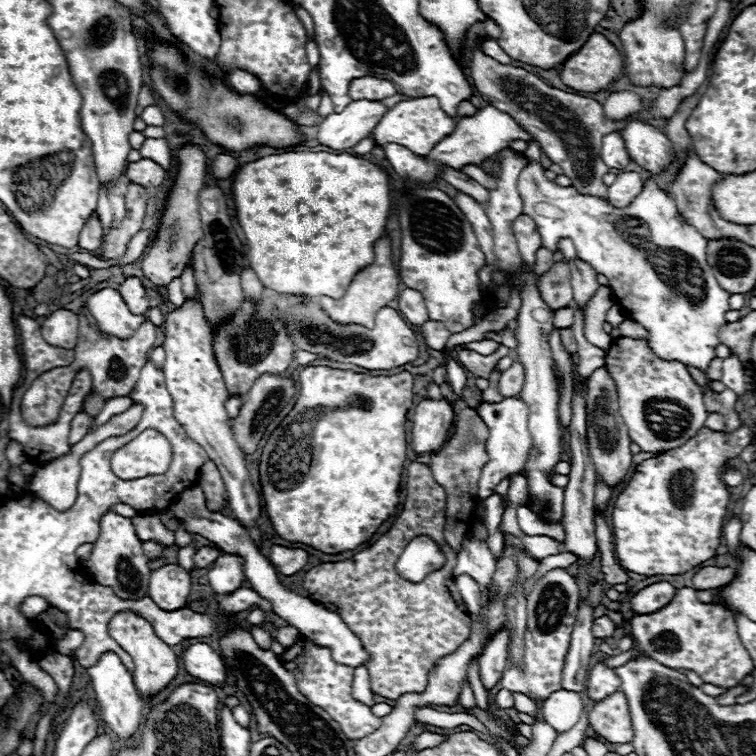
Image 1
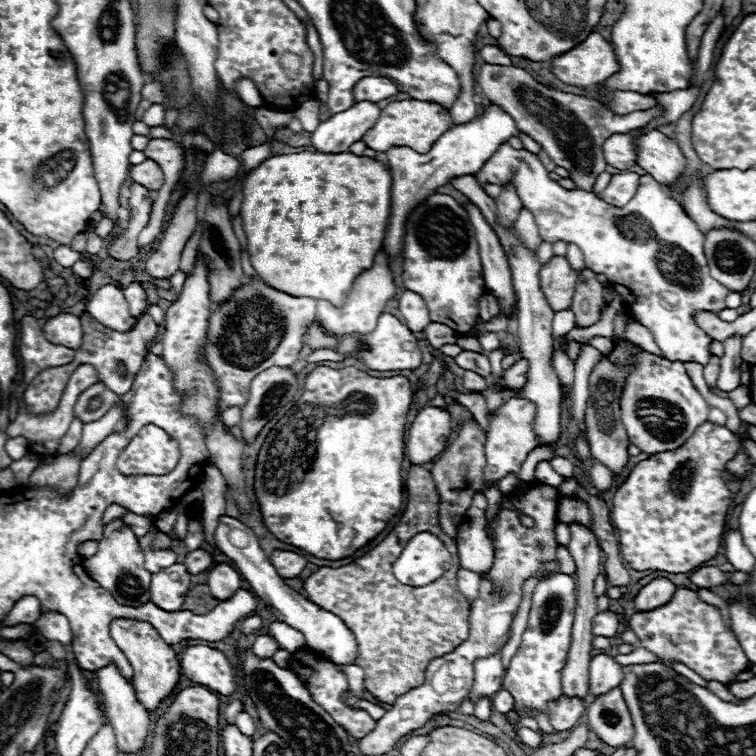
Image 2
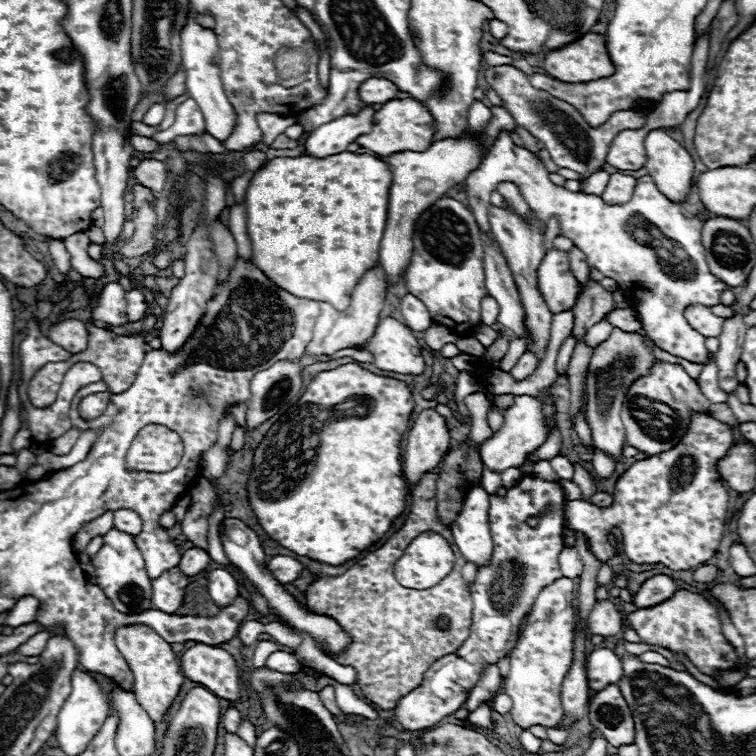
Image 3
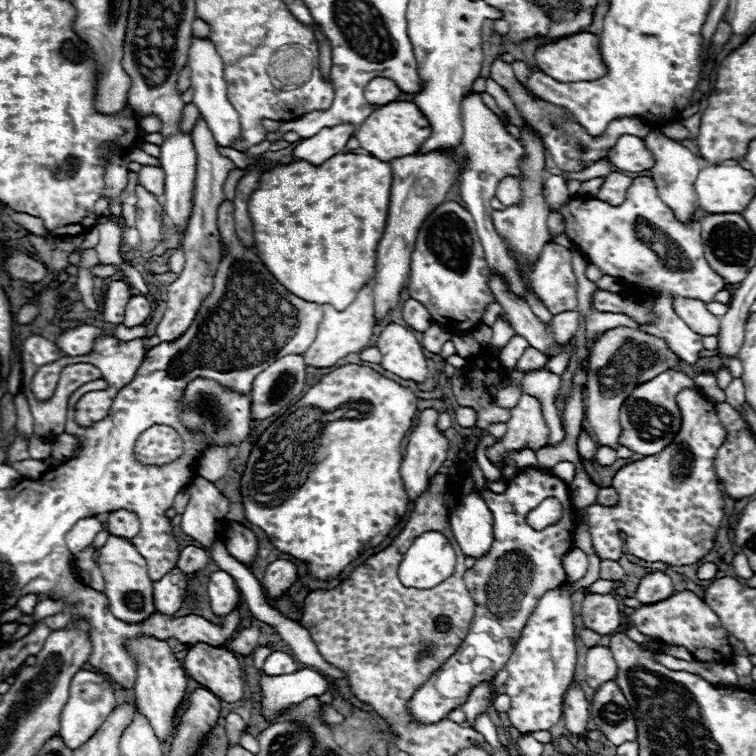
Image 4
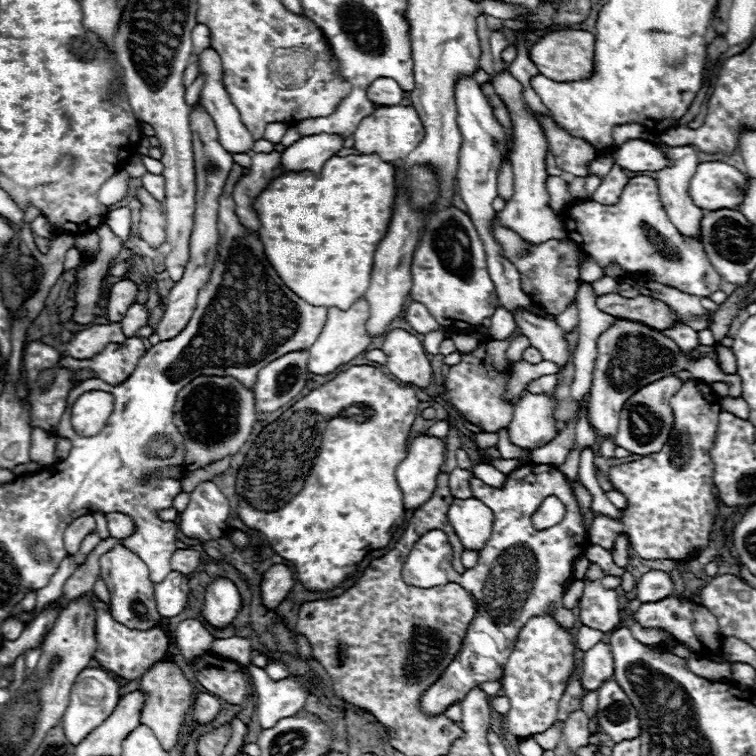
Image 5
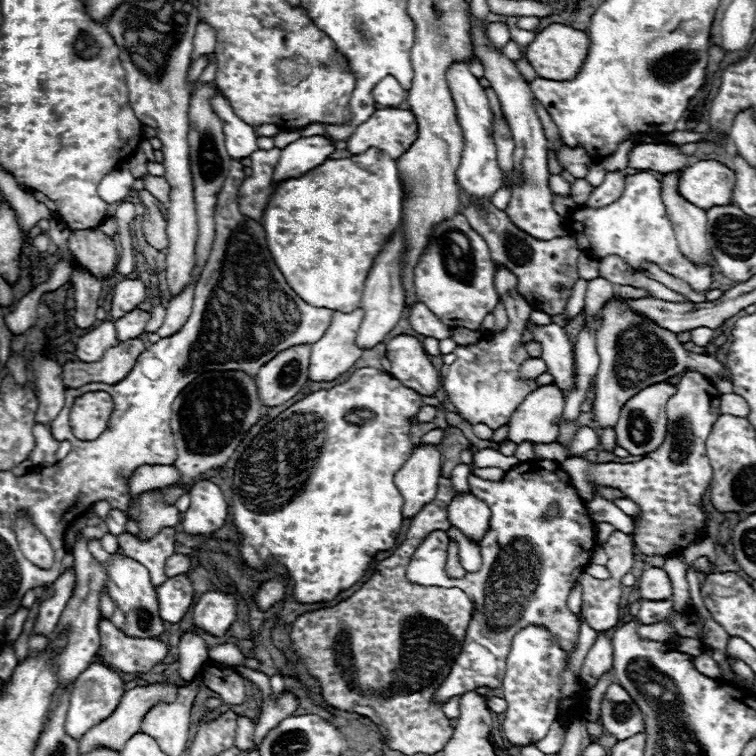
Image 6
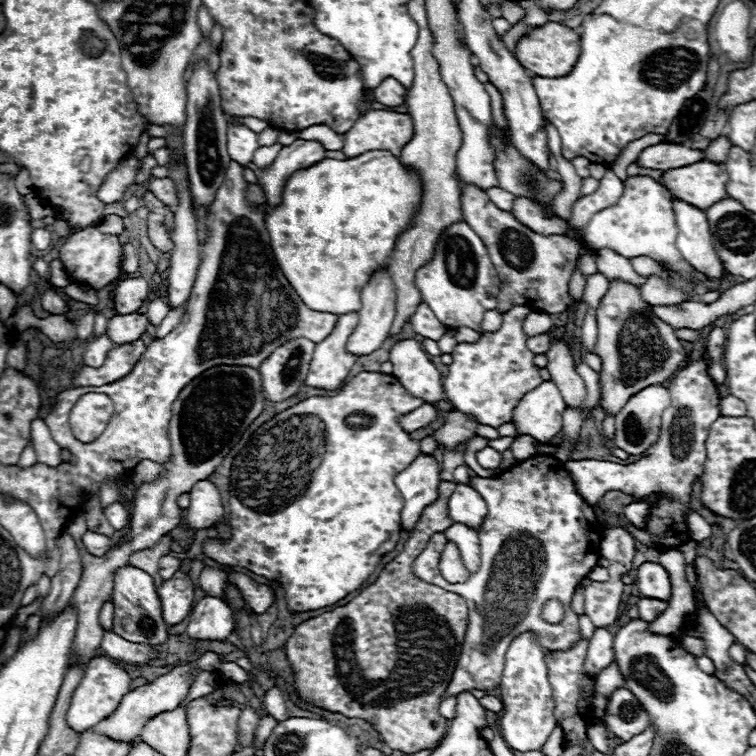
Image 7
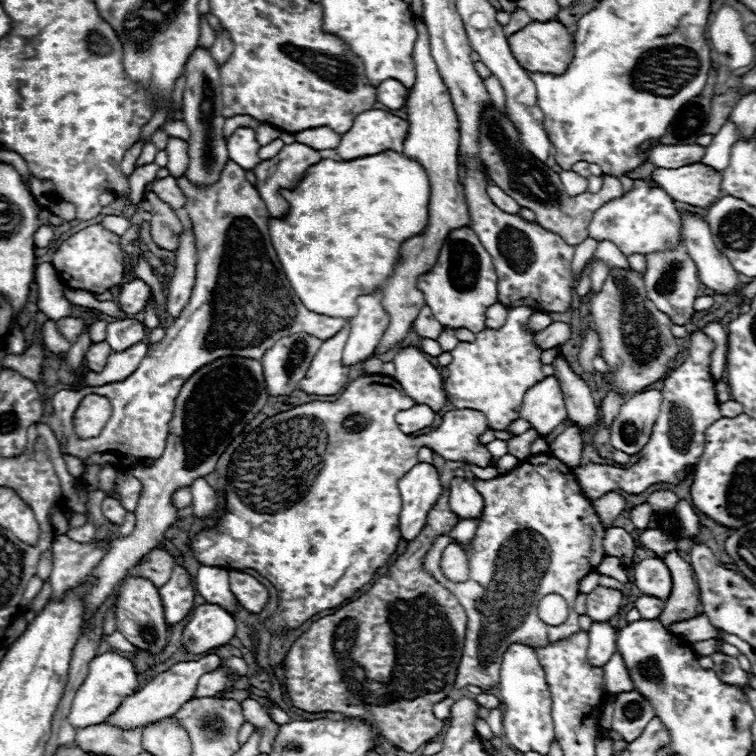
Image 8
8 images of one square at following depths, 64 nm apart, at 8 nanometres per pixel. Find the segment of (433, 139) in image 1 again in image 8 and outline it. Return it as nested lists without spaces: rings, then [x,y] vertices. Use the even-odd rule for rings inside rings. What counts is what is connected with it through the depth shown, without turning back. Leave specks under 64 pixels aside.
[[[366,110],[356,116],[352,128],[342,134],[336,152],[342,160],[356,160],[356,156],[370,156],[372,152],[384,152],[384,148],[402,152],[402,144],[408,136],[408,120],[384,110]]]

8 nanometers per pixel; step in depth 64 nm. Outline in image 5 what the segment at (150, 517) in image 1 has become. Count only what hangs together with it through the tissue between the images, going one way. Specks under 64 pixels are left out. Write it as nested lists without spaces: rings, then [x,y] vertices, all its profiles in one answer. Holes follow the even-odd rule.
[[[108,512],[106,514],[106,520],[108,520],[108,530],[110,530],[110,536],[122,540],[122,538],[128,538],[134,534],[134,520],[128,516],[128,514],[122,514],[122,512]]]

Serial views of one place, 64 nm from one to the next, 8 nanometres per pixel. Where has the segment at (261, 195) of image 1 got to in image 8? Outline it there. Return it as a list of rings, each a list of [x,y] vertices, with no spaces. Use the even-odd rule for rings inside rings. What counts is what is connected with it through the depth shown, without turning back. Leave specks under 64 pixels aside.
[[[392,150],[356,160],[320,160],[308,168],[294,190],[284,190],[284,198],[290,204],[286,216],[268,220],[272,246],[302,304],[316,314],[352,318],[356,314],[356,298],[382,288],[392,274],[400,244],[426,228],[428,196],[430,184],[424,168]]]

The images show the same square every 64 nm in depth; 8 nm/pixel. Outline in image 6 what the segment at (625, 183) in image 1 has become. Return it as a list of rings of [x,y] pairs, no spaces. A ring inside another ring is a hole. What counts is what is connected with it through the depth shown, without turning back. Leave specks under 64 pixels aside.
[[[620,170],[608,172],[604,182],[592,190],[590,200],[586,202],[586,206],[590,208],[600,208],[600,206],[608,206],[612,202],[616,202],[622,196],[624,190],[624,182],[626,182],[626,174]]]

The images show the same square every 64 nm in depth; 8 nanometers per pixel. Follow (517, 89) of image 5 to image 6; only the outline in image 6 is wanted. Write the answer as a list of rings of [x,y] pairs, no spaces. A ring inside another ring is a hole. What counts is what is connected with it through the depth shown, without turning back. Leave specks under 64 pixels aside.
[[[472,18],[472,44],[476,48],[476,58],[482,60],[484,70],[486,70],[486,78],[490,80],[490,86],[494,88],[494,92],[498,94],[504,118],[510,126],[512,138],[514,138],[514,170],[516,174],[520,174],[524,180],[512,188],[512,198],[508,208],[504,210],[506,216],[510,218],[512,224],[516,224],[522,232],[530,234],[536,240],[552,240],[552,238],[560,238],[560,236],[568,236],[568,218],[558,216],[552,208],[552,194],[548,188],[548,150],[550,150],[550,142],[544,134],[544,128],[540,124],[540,118],[536,116],[534,104],[532,104],[532,90],[530,84],[524,82],[524,78],[520,76],[520,72],[516,70],[514,62],[504,58],[500,50],[494,50],[488,42],[486,36],[486,28],[478,26],[476,20]]]

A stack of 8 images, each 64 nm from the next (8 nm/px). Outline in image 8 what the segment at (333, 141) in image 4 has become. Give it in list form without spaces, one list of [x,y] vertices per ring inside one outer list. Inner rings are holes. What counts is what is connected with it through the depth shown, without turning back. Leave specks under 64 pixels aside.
[[[294,142],[286,144],[272,160],[260,162],[256,168],[252,168],[258,178],[256,188],[272,218],[284,216],[284,212],[288,212],[288,202],[282,198],[280,188],[294,188],[296,180],[300,180],[300,176],[320,160],[322,158],[318,150]]]

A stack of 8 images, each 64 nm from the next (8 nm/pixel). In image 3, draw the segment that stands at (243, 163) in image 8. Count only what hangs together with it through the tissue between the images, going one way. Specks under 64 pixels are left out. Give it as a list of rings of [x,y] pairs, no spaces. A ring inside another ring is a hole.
[[[190,8],[188,20],[180,32],[180,50],[182,50],[182,68],[186,72],[186,90],[190,98],[194,98],[206,118],[206,130],[224,142],[234,132],[234,108],[224,94],[224,86],[220,80],[220,56],[218,56],[218,40],[210,28],[204,28],[196,22],[196,10]]]

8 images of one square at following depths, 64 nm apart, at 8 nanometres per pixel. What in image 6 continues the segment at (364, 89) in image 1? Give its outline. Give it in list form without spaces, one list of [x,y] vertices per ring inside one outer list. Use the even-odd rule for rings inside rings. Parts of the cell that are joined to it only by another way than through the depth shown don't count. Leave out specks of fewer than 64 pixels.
[[[386,76],[382,78],[374,88],[372,88],[372,98],[376,104],[382,106],[398,106],[400,102],[404,102],[408,96],[408,92],[396,82],[396,78]]]

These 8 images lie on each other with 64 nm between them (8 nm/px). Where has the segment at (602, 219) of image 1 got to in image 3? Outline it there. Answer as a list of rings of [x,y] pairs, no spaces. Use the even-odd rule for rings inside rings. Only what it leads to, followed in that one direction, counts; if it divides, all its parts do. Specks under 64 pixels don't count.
[[[502,132],[480,168],[466,178],[470,210],[484,232],[490,232],[490,192],[506,180],[520,188],[524,200],[540,222],[542,234],[546,232],[546,222],[556,216],[560,222],[560,236],[572,240],[574,246],[586,254],[588,266],[600,270],[606,278],[616,280],[624,296],[630,302],[636,302],[632,308],[640,314],[638,320],[642,328],[662,350],[694,364],[704,364],[708,360],[708,350],[704,346],[706,338],[686,322],[684,310],[692,304],[708,308],[720,304],[720,296],[728,286],[708,268],[700,220],[684,216],[680,204],[670,202],[650,176],[638,178],[630,202],[622,206],[610,206],[600,196],[582,190],[570,192],[556,186],[550,182],[548,172],[536,154],[516,146],[510,140],[510,134]]]

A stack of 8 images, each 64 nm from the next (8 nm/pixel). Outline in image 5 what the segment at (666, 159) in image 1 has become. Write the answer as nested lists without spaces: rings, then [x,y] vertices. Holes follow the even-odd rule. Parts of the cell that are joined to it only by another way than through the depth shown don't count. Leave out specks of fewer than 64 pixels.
[[[650,136],[648,142],[652,142],[656,148],[660,148],[664,152],[666,158],[672,160],[670,166],[662,168],[656,172],[656,182],[658,182],[658,194],[660,194],[660,200],[672,220],[672,224],[676,224],[676,228],[680,228],[680,232],[684,232],[684,236],[694,236],[700,232],[700,220],[702,220],[702,208],[698,208],[690,194],[688,194],[688,186],[690,186],[690,178],[694,176],[696,172],[696,166],[698,166],[698,158],[696,151],[692,146],[668,146],[664,144],[658,136]]]

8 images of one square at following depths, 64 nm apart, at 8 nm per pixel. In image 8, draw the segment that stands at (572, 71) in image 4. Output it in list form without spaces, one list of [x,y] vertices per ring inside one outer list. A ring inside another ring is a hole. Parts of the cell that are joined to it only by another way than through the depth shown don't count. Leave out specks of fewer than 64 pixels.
[[[556,20],[548,22],[530,22],[520,32],[508,38],[510,50],[516,56],[518,64],[528,72],[542,72],[542,74],[562,74],[574,58],[574,36],[566,26]]]

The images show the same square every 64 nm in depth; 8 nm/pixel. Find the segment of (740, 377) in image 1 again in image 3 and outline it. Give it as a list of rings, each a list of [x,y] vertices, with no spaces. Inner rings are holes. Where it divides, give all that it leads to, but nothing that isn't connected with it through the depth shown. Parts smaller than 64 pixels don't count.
[[[736,312],[734,318],[724,320],[724,332],[718,336],[720,350],[718,354],[714,354],[714,360],[718,364],[718,386],[724,392],[734,392],[740,384],[736,378],[736,364],[740,362],[740,352],[746,334],[746,328],[744,324],[740,324],[740,320],[740,312]]]

